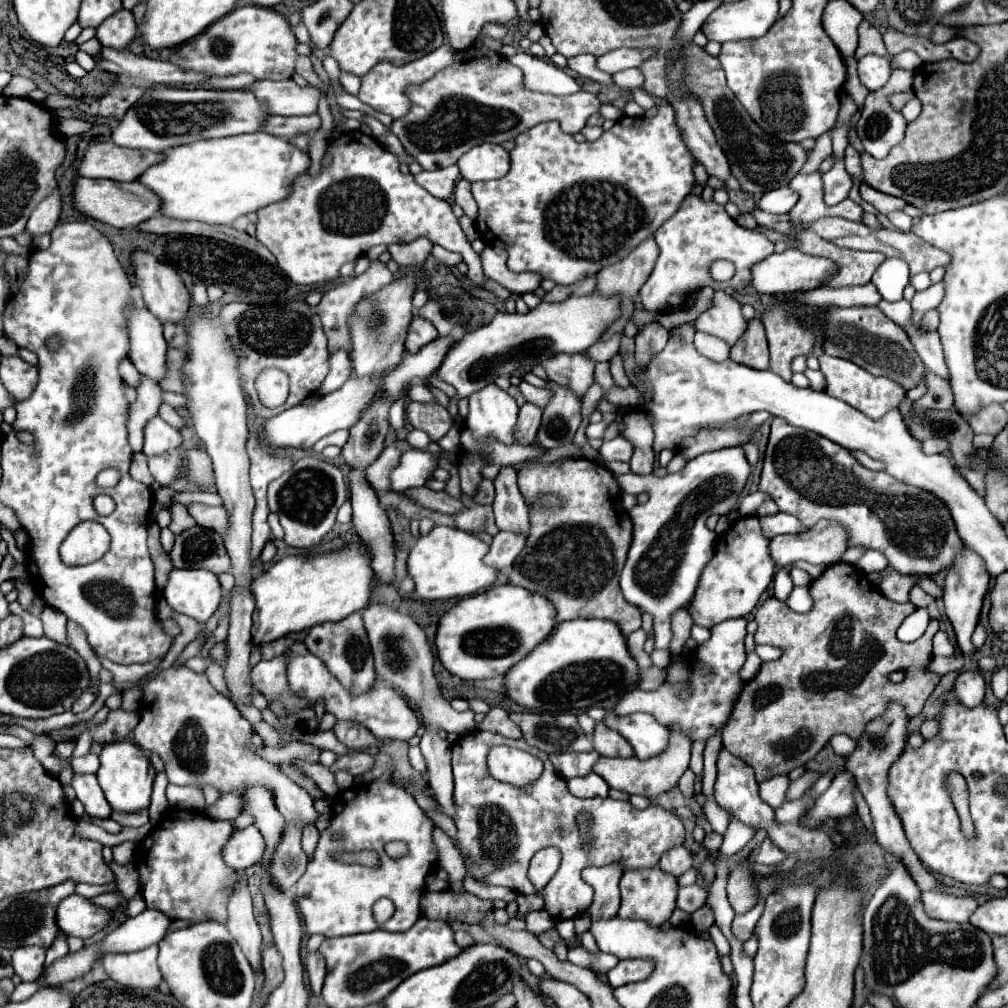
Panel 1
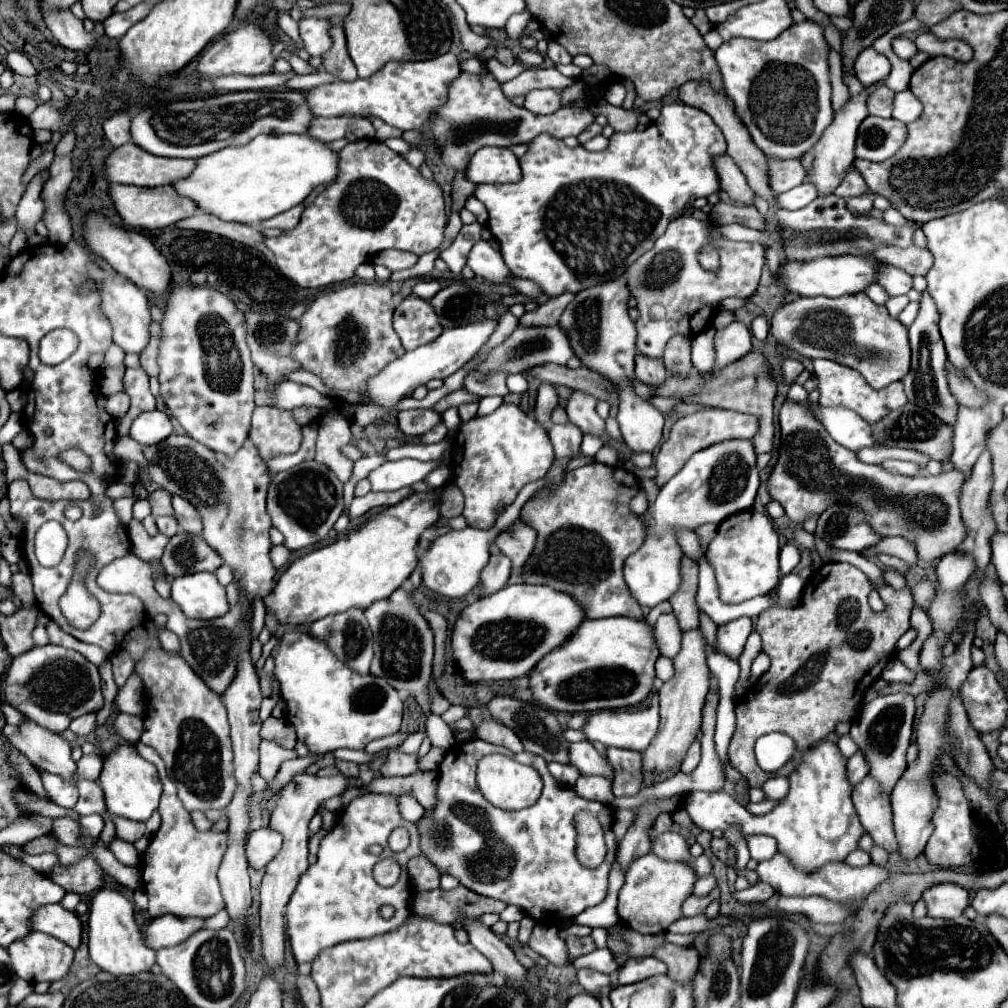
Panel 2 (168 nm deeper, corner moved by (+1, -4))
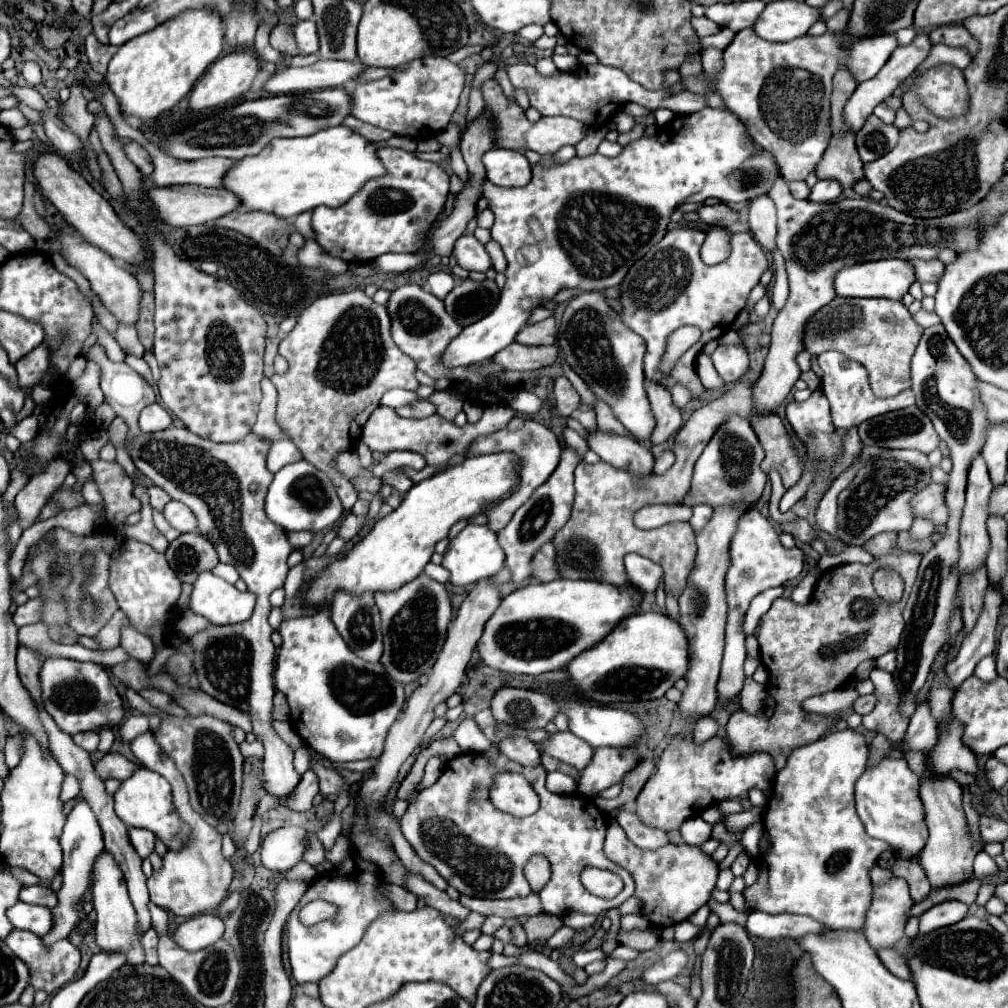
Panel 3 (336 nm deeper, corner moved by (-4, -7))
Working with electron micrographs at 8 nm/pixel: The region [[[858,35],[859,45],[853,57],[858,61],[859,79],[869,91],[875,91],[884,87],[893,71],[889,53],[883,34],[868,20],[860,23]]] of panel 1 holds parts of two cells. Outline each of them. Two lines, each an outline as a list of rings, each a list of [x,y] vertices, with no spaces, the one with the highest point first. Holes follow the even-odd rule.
[[[863,19],[858,28],[859,45],[854,54],[854,59],[859,62],[864,55],[875,54],[875,56],[887,57],[889,53],[884,43],[883,34],[868,20]]]
[[[867,54],[858,62],[860,82],[869,91],[884,87],[892,71],[889,56],[881,57],[875,56],[875,54]]]

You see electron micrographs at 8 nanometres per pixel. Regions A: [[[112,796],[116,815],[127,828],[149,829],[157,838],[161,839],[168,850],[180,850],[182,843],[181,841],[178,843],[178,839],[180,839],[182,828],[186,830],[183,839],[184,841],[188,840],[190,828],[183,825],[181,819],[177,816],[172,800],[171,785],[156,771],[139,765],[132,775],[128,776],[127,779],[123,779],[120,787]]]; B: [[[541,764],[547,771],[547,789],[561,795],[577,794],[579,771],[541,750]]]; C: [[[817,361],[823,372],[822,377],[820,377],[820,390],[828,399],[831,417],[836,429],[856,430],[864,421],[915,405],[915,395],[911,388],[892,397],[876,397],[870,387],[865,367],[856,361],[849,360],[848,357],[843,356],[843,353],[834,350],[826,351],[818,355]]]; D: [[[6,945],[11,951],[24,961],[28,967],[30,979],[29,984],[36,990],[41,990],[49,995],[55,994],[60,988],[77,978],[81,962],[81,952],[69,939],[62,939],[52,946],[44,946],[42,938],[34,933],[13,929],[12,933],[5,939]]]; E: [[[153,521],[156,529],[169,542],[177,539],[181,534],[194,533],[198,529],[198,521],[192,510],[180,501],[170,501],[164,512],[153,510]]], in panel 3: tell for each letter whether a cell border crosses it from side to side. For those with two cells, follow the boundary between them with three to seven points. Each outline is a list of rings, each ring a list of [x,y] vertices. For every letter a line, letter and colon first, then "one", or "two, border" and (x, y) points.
A: one
B: two, border (547, 772), (560, 770), (569, 773), (576, 780)
C: one
D: one
E: two, border (163, 512), (163, 516), (181, 533)

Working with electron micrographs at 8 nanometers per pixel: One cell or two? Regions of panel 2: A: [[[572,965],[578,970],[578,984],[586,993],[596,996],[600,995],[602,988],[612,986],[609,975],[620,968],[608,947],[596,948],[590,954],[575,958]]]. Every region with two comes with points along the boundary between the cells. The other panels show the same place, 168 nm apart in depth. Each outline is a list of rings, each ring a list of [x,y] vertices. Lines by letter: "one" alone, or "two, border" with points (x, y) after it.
A: two, border (578, 970), (581, 967), (587, 966), (608, 975)

